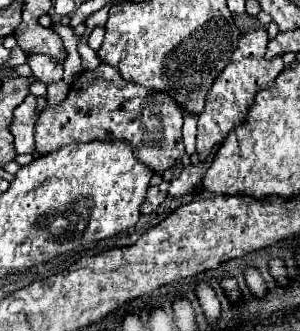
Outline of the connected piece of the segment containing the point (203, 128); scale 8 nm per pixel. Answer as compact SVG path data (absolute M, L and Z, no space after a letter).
M254 28L254 30L244 32L238 40L238 48L234 50L228 66L214 80L214 84L206 96L204 110L198 116L198 136L196 136L198 146L196 148L198 148L198 156L202 162L212 154L214 144L222 142L228 136L228 132L246 118L256 92L264 86L270 86L276 80L276 76L280 74L280 70L284 69L283 54L279 54L272 60L264 58L266 44L268 44L266 28Z

